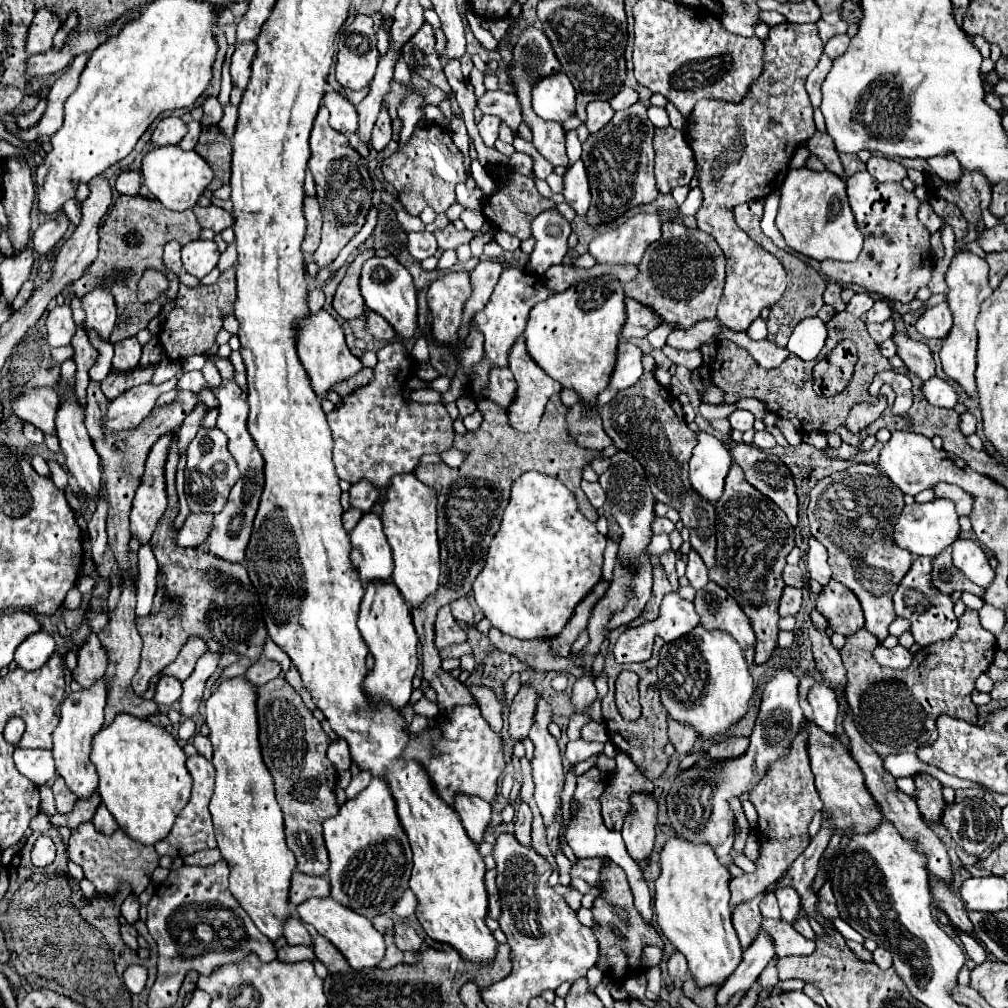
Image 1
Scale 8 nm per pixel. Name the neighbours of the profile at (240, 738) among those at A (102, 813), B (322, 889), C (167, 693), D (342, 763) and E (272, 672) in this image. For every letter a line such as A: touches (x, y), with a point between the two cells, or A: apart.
A: apart
B: touches (289, 890)
C: apart
D: apart
E: touches (250, 682)

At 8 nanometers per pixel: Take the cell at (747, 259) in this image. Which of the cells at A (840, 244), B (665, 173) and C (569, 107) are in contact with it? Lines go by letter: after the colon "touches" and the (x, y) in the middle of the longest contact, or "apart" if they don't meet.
A: touches (783, 180)
B: touches (691, 152)
C: apart

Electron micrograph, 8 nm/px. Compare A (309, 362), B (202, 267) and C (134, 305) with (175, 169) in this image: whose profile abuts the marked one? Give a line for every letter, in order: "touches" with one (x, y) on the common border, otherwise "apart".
A: apart
B: apart
C: touches (170, 208)

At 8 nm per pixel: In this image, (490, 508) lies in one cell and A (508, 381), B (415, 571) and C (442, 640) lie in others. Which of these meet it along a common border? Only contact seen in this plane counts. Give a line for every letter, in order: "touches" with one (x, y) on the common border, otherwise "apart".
A: touches (496, 404)
B: touches (436, 535)
C: touches (434, 626)

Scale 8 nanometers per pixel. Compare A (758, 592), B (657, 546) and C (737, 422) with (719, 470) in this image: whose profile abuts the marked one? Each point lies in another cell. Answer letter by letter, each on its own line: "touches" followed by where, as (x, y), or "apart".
A: touches (724, 482)
B: apart
C: apart

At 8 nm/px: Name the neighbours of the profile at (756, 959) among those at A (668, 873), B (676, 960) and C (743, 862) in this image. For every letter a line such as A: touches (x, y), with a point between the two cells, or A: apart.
A: touches (734, 970)
B: apart
C: apart

